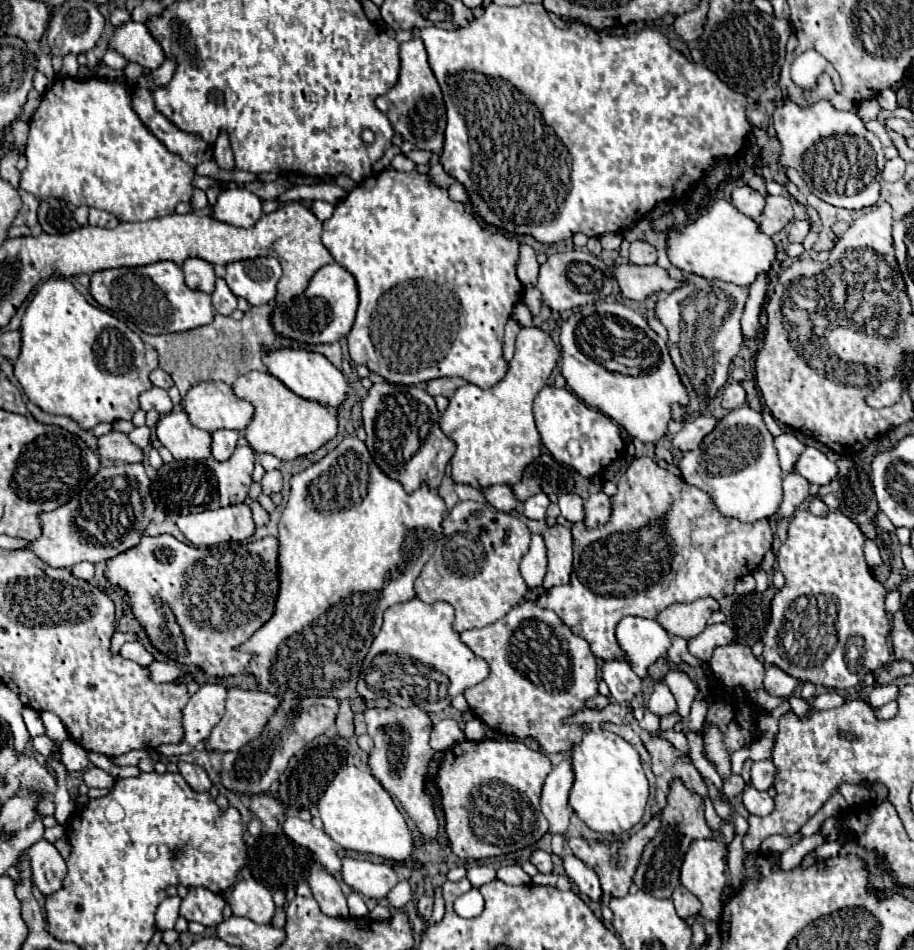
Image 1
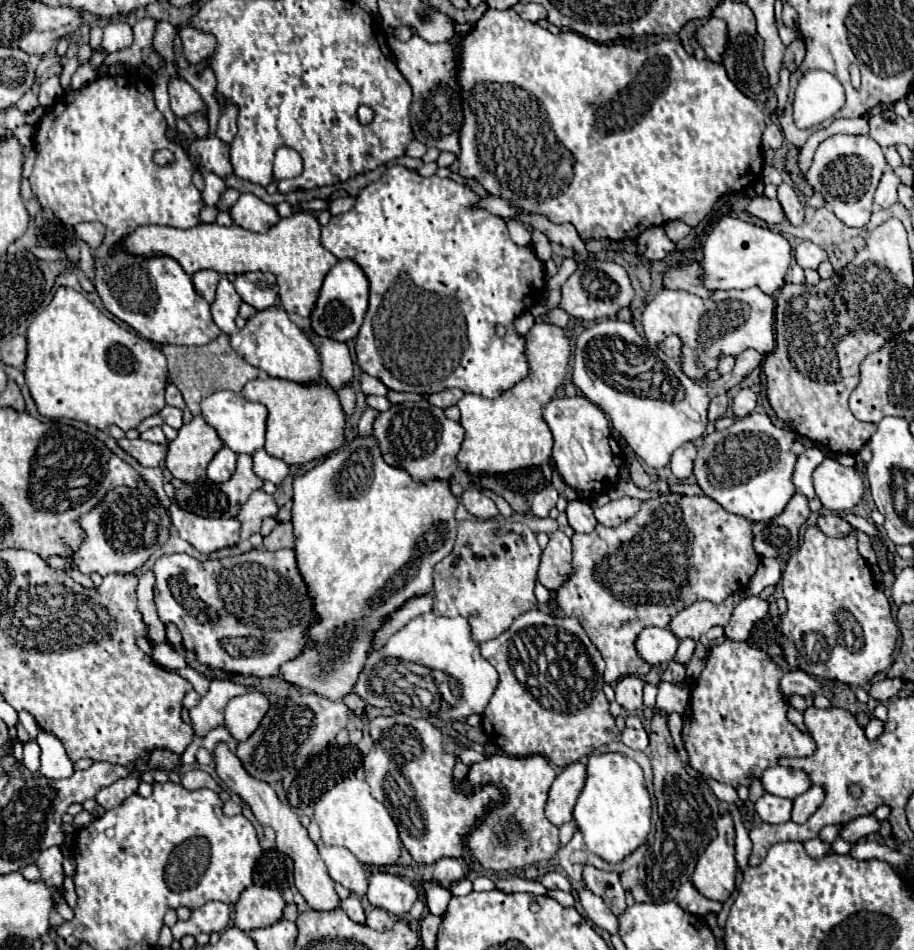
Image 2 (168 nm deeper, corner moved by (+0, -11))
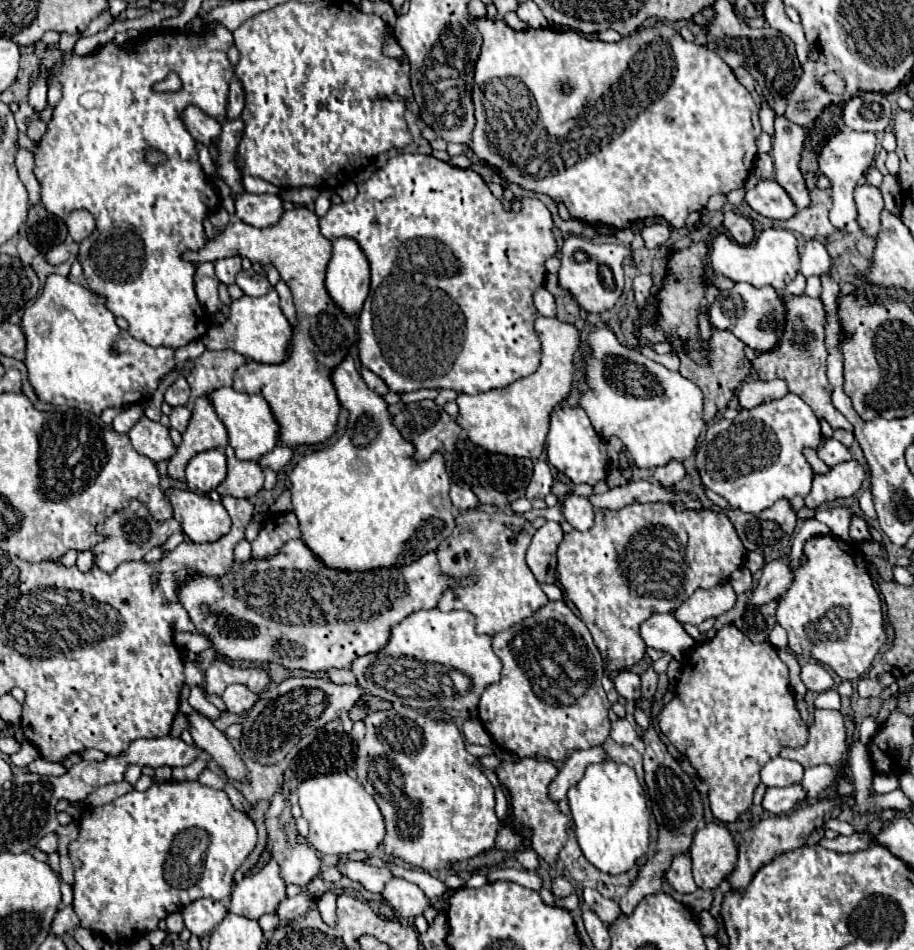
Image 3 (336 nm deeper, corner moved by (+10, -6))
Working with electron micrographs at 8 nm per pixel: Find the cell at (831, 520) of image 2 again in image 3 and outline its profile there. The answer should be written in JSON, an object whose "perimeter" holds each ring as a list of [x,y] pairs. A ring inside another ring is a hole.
{"perimeter":[[[857,516],[851,518],[849,534],[851,534],[851,540],[857,542],[857,544],[859,544],[859,542],[865,542],[865,540],[871,538],[871,536],[869,536],[869,526],[867,526],[867,522],[865,522],[863,518],[857,518]]]}

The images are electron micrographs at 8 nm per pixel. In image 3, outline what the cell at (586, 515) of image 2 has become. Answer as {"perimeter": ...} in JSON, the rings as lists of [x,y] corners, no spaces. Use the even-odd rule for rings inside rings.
{"perimeter":[[[567,494],[563,502],[563,516],[575,530],[589,530],[593,526],[593,506],[589,498]]]}

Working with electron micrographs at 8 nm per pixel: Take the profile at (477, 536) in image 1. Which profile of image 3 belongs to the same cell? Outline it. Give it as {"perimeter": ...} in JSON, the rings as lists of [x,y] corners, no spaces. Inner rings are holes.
{"perimeter":[[[467,510],[455,518],[453,532],[439,544],[437,560],[441,572],[455,578],[475,578],[473,586],[453,586],[439,598],[437,610],[467,610],[477,618],[475,632],[493,636],[507,630],[509,626],[529,618],[535,610],[545,606],[549,600],[539,588],[539,582],[525,564],[525,552],[531,544],[535,528],[519,514],[495,512],[487,514],[481,510]]]}

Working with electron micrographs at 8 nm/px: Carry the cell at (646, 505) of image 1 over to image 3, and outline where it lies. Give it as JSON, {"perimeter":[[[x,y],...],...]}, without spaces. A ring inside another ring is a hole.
{"perimeter":[[[631,504],[623,510],[597,510],[595,524],[587,532],[571,530],[565,534],[557,550],[555,576],[569,602],[575,604],[579,618],[591,632],[595,646],[603,656],[605,674],[629,670],[645,654],[645,642],[639,636],[639,624],[657,612],[673,612],[695,590],[711,590],[727,582],[735,570],[745,562],[743,548],[731,520],[725,514],[711,510],[683,512],[673,504]]]}

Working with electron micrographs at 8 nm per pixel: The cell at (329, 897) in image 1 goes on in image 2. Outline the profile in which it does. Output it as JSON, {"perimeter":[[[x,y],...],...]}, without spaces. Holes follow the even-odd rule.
{"perimeter":[[[217,743],[215,745],[215,751],[213,751],[213,759],[215,759],[215,771],[217,775],[221,777],[221,781],[231,789],[235,791],[249,807],[251,811],[255,813],[255,817],[259,819],[261,825],[269,825],[275,829],[277,833],[277,849],[281,853],[285,853],[287,857],[293,859],[293,875],[295,875],[295,887],[299,889],[299,893],[305,897],[305,901],[317,911],[317,909],[333,909],[339,905],[339,897],[335,893],[335,883],[333,879],[329,877],[327,869],[325,869],[325,863],[323,859],[319,857],[319,851],[317,851],[317,845],[311,841],[311,837],[307,835],[307,829],[301,825],[297,813],[281,803],[273,791],[273,787],[265,781],[259,781],[255,777],[251,777],[243,763],[239,761],[239,757],[227,747],[227,743]]]}

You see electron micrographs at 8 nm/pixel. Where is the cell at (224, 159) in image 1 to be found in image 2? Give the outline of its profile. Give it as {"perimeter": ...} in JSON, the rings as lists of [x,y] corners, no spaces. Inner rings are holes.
{"perimeter":[[[229,105],[225,109],[225,113],[219,119],[219,127],[217,127],[217,137],[231,143],[235,133],[237,133],[237,115],[239,115],[239,107],[237,105]]]}

